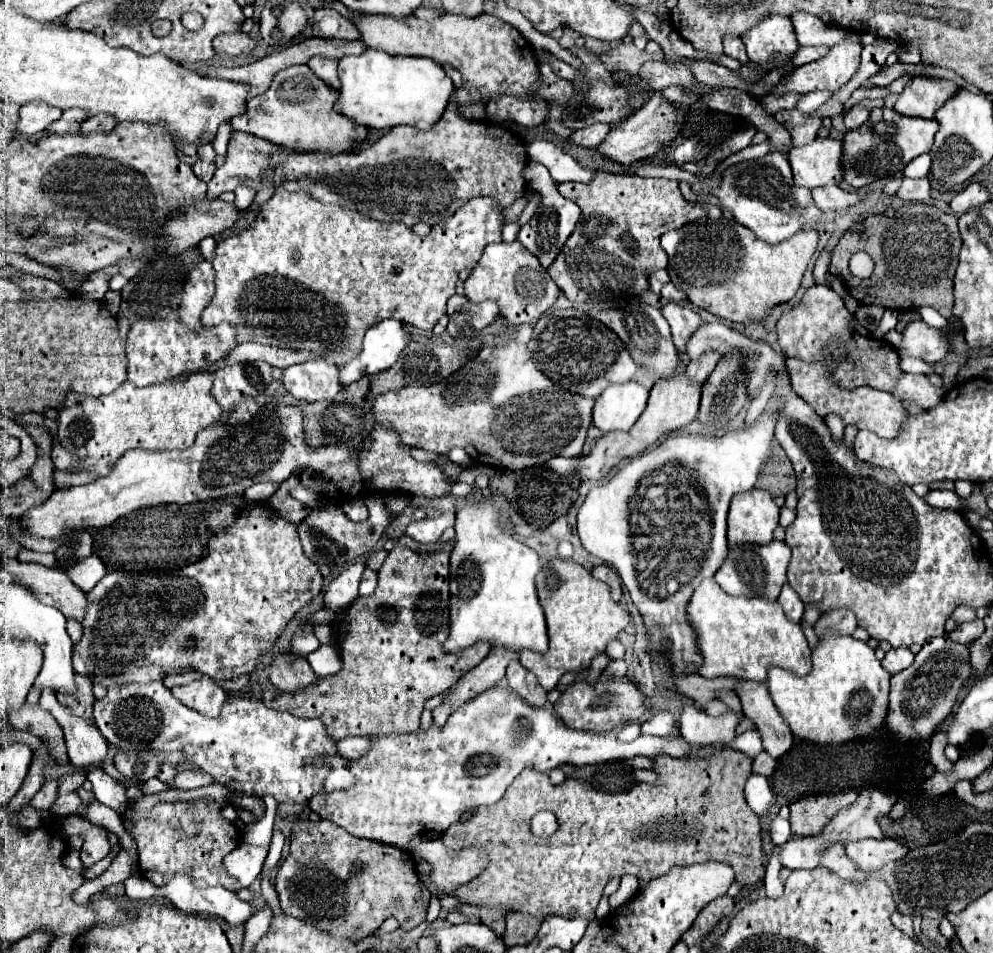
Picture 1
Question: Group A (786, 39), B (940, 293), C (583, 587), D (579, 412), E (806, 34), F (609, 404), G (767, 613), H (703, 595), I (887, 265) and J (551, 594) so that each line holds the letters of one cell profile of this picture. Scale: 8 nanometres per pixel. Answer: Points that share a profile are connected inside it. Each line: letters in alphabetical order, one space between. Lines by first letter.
A
B I
C J
D
E
F
G H

